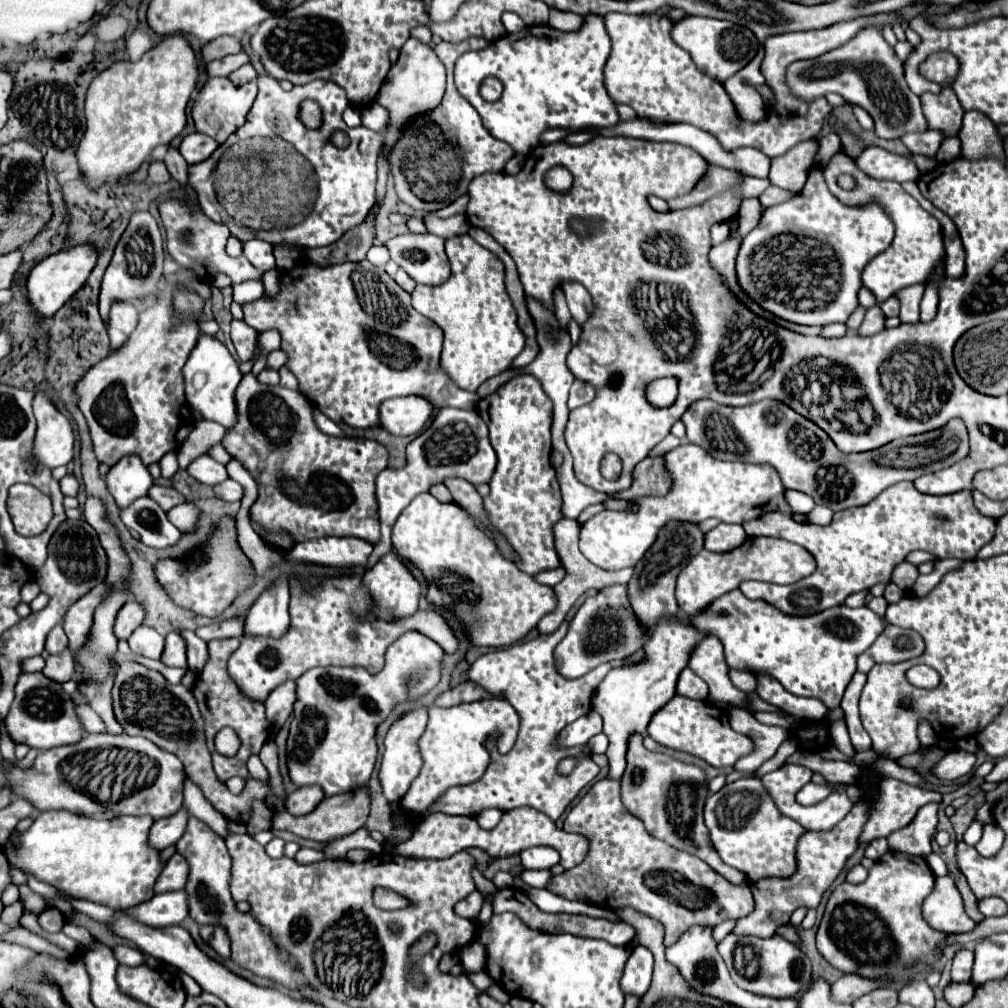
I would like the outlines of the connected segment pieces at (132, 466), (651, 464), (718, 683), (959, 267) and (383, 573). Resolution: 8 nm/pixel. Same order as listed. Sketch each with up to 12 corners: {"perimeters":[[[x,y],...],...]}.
{"perimeters":[[[133,455],[109,469],[105,481],[119,509],[145,497],[153,483]],[[647,457],[633,471],[629,491],[617,499],[667,495],[665,457]],[[707,635],[689,659],[713,701],[749,709],[747,693],[733,687],[723,645]],[[915,181],[903,189],[917,203],[939,219],[945,239],[945,273],[961,277],[965,273],[965,249],[949,215],[929,203]],[[393,550],[363,583],[385,619],[419,607],[421,583]]]}

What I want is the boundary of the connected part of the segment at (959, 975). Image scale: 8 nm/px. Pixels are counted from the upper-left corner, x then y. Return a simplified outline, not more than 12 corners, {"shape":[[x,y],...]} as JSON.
{"shape":[[957,951],[951,967],[955,983],[969,983],[973,953]]}

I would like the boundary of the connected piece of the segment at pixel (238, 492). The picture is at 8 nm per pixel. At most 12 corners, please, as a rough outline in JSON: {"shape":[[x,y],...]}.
{"shape":[[233,479],[215,487],[223,501],[241,501],[243,487]]}

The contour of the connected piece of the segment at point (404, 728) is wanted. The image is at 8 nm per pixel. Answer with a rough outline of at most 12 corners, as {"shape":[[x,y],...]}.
{"shape":[[427,709],[403,715],[385,737],[379,771],[389,803],[423,767],[417,747]]}

